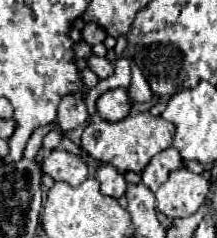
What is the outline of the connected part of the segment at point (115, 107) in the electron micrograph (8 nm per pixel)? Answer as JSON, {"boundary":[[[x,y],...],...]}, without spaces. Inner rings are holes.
{"boundary":[[[125,88],[107,90],[97,100],[97,112],[101,114],[103,120],[123,120],[123,116],[129,114],[129,108],[131,108],[131,100]]]}

